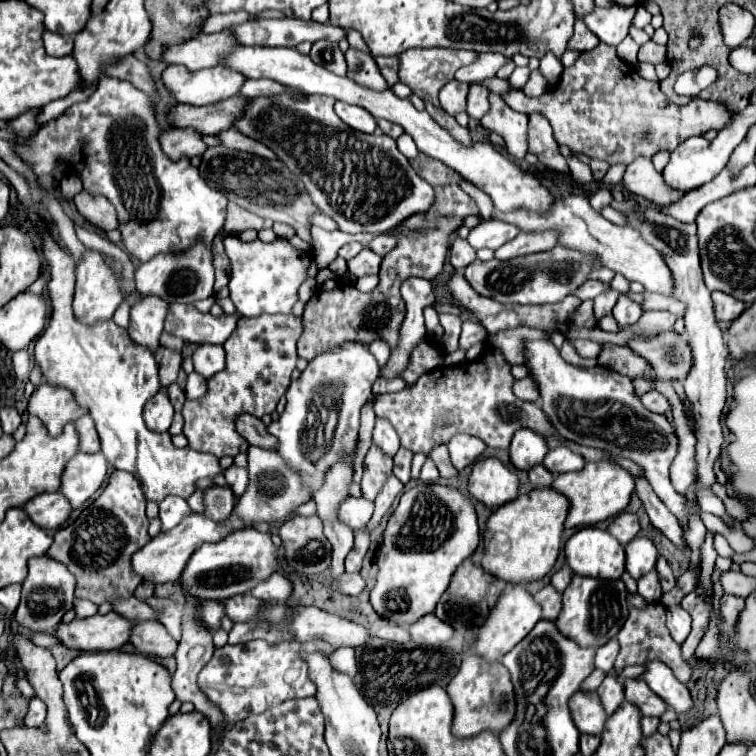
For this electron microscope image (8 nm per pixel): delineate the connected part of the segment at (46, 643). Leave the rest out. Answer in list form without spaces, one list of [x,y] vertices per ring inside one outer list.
[[[32,633],[30,639],[36,645],[45,648],[51,648],[60,643],[54,636],[46,633]]]

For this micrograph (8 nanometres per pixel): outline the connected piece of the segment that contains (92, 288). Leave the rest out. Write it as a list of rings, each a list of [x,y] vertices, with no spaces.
[[[89,251],[77,265],[77,283],[73,311],[79,323],[95,325],[99,321],[113,319],[113,313],[121,305],[121,283],[113,279],[113,271],[101,263],[97,251]]]

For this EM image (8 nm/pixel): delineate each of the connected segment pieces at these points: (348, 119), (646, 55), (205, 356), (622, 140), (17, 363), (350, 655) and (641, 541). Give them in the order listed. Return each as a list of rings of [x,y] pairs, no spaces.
[[[337,101],[335,103],[335,113],[339,115],[339,119],[343,123],[347,123],[349,127],[361,131],[361,133],[373,133],[377,129],[377,123],[375,123],[375,117],[365,111],[363,107],[359,105],[349,105],[349,103],[341,103]]]
[[[647,41],[641,49],[639,49],[639,61],[647,61],[647,63],[661,63],[665,61],[665,47],[653,43],[653,41]]]
[[[197,347],[193,353],[195,371],[205,379],[211,379],[225,369],[225,351],[223,347]]]
[[[599,43],[595,49],[581,53],[575,65],[563,69],[557,87],[541,97],[527,97],[521,91],[507,91],[501,99],[519,113],[539,111],[549,119],[555,141],[567,145],[573,153],[597,157],[615,163],[631,163],[637,155],[655,155],[659,149],[677,149],[679,143],[709,129],[721,129],[733,117],[725,107],[713,101],[693,99],[687,105],[665,103],[657,83],[645,81],[637,69],[617,57],[613,45]]]
[[[21,349],[21,351],[17,351],[15,355],[13,355],[13,367],[15,367],[15,373],[19,375],[19,377],[27,377],[29,375],[29,371],[31,371],[31,355],[25,351],[25,349]]]
[[[351,647],[337,649],[337,653],[333,653],[333,657],[331,657],[331,667],[333,667],[337,673],[345,673],[345,675],[353,677],[353,675],[357,673],[355,649],[351,649]]]
[[[647,537],[633,539],[629,545],[625,545],[625,553],[627,553],[627,571],[631,573],[633,579],[641,579],[649,571],[653,571],[659,557],[653,541],[649,541]]]

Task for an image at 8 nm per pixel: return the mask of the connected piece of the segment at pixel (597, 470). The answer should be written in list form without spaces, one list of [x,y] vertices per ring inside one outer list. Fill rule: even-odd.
[[[603,459],[603,461],[587,461],[585,467],[577,473],[557,475],[553,481],[553,489],[561,491],[571,501],[569,515],[565,521],[565,527],[571,529],[571,527],[595,525],[599,521],[619,515],[629,505],[629,497],[635,489],[635,481],[629,471],[625,471],[623,467],[615,467],[615,463]]]

